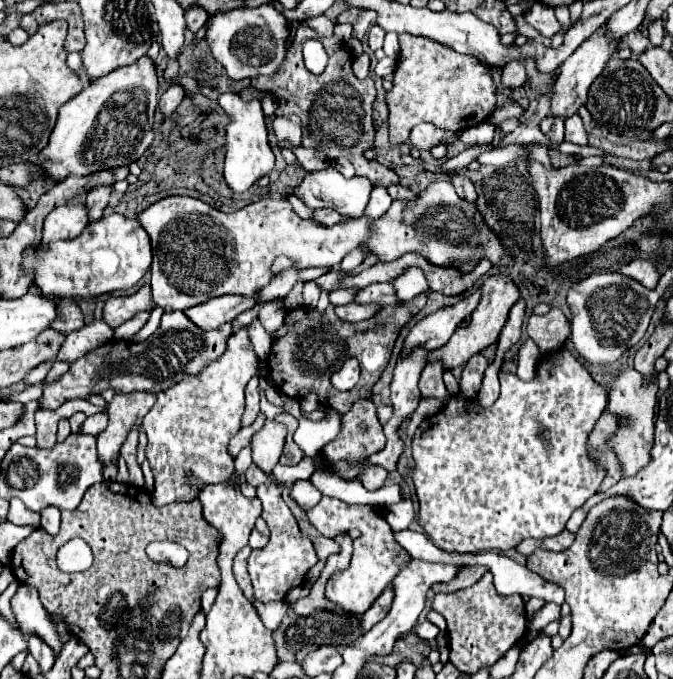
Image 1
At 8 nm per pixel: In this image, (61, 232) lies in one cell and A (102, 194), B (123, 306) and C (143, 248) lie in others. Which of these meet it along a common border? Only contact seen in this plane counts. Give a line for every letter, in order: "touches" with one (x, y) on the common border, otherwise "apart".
A: touches (87, 212)
B: apart
C: touches (64, 238)

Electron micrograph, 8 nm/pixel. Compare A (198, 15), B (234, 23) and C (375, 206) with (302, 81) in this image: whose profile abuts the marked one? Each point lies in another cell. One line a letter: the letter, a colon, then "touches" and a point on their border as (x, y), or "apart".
A: apart
B: touches (272, 74)
C: touches (380, 185)

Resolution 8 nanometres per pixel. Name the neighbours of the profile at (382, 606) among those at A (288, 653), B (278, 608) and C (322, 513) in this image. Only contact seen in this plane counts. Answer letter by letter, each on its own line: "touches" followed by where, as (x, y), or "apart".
A: touches (360, 624)
B: apart
C: touches (375, 599)

